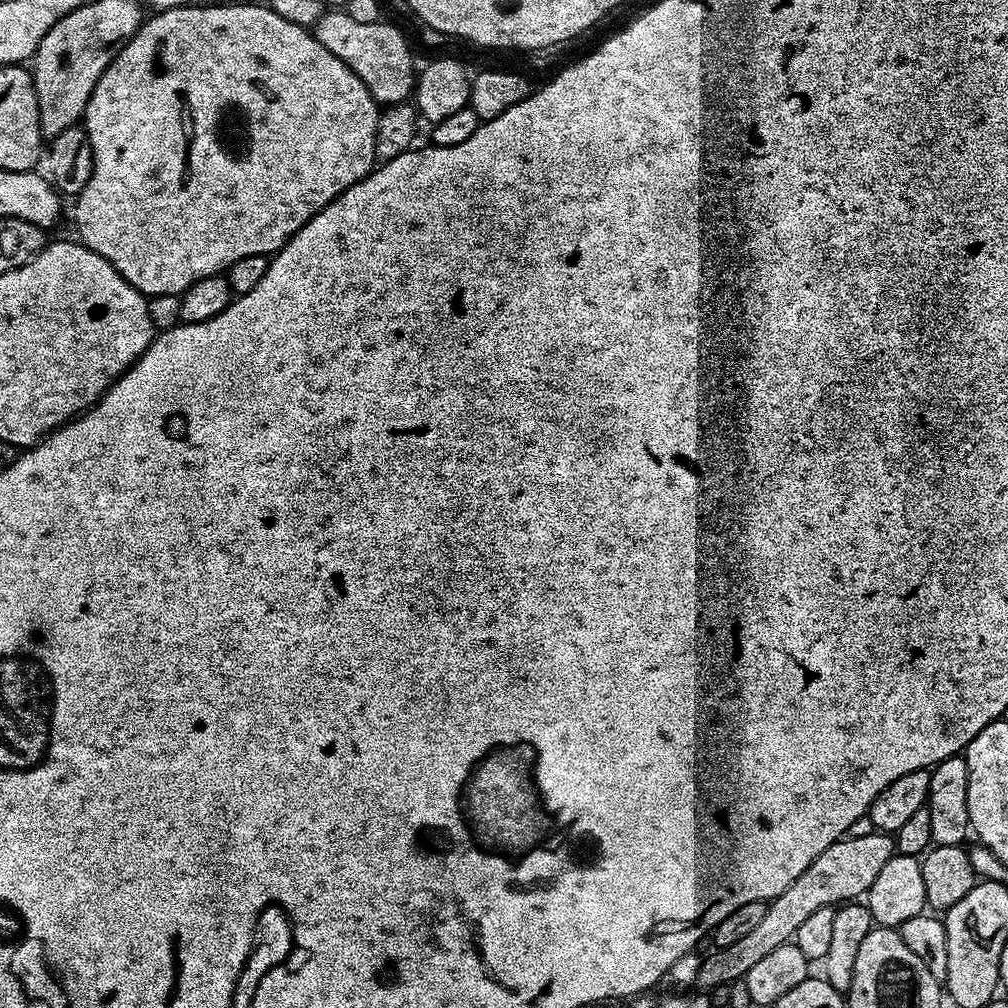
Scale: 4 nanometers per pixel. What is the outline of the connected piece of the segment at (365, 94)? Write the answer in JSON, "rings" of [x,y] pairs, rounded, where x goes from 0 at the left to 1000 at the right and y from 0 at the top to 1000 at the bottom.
{"rings":[[[261,3],[258,4],[194,4],[191,8],[169,6],[164,12],[148,15],[138,30],[128,38],[123,49],[115,53],[115,57],[111,59],[111,64],[104,69],[99,80],[93,85],[87,108],[83,110],[81,123],[87,132],[91,146],[91,172],[89,173],[89,181],[85,181],[85,185],[73,198],[76,230],[74,233],[77,235],[78,241],[93,248],[93,252],[105,256],[105,260],[109,260],[109,264],[113,264],[113,268],[117,268],[117,272],[121,272],[125,281],[133,284],[133,288],[137,288],[144,296],[157,292],[178,294],[188,284],[192,284],[192,280],[196,280],[200,276],[225,271],[227,264],[236,260],[236,256],[248,256],[248,252],[269,255],[278,249],[278,245],[292,231],[300,228],[300,224],[304,220],[308,220],[308,216],[312,216],[312,212],[319,209],[332,194],[338,194],[344,187],[351,185],[359,176],[364,175],[374,162],[373,126],[378,108],[375,106],[373,98],[367,93],[367,89],[363,89],[359,77],[355,77],[355,73],[351,73],[351,69],[347,69],[347,65],[343,65],[343,62],[339,62],[334,56],[327,54],[327,50],[323,50],[323,46],[316,44],[307,29],[296,26],[292,22],[284,22],[284,18],[276,18],[276,14],[271,8],[267,8]]]}

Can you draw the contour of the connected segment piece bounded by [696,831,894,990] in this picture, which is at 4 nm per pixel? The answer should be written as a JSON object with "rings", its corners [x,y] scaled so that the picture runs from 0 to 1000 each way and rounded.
{"rings":[[[869,824],[867,827],[859,827],[855,831],[841,829],[836,833],[827,835],[776,883],[767,893],[761,894],[762,902],[760,907],[744,923],[744,927],[728,935],[728,938],[710,940],[703,948],[699,947],[694,953],[694,961],[690,967],[690,976],[695,981],[701,982],[708,978],[726,976],[729,972],[737,972],[746,959],[755,950],[760,950],[764,942],[771,938],[783,936],[789,930],[792,919],[808,907],[808,903],[816,901],[829,901],[834,897],[852,894],[860,890],[863,879],[871,871],[871,866],[879,860],[879,855],[887,847],[887,833],[884,828]]]}

